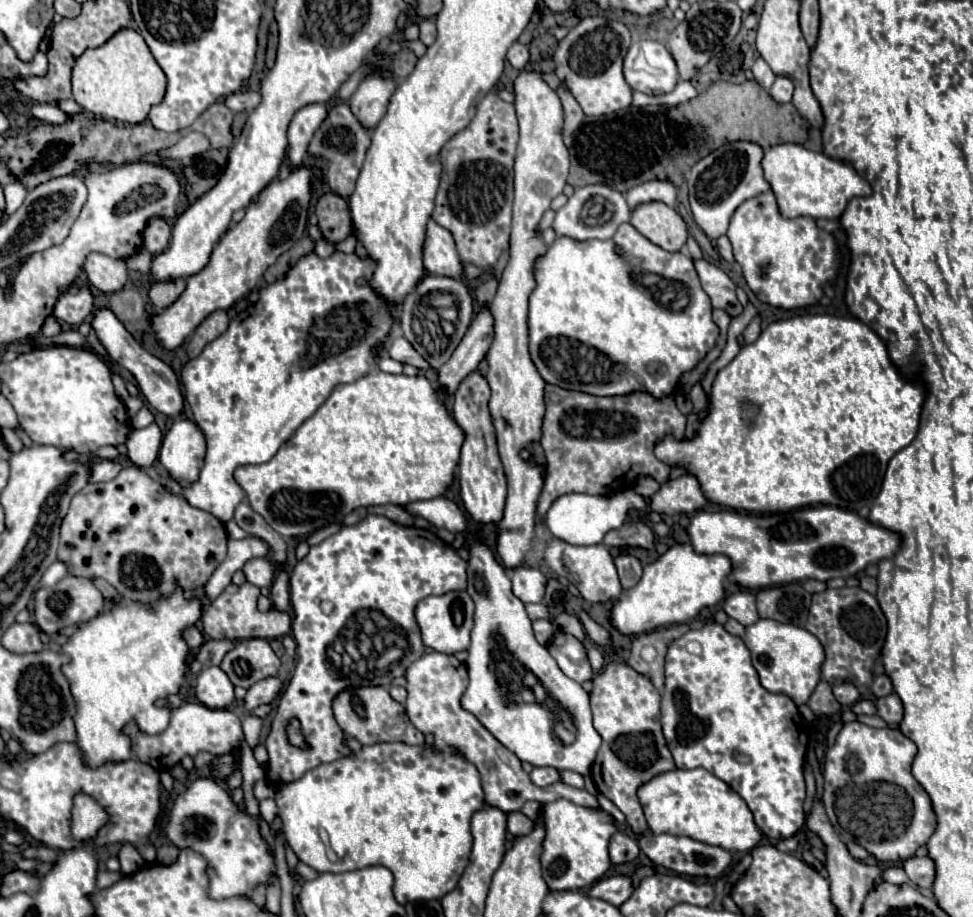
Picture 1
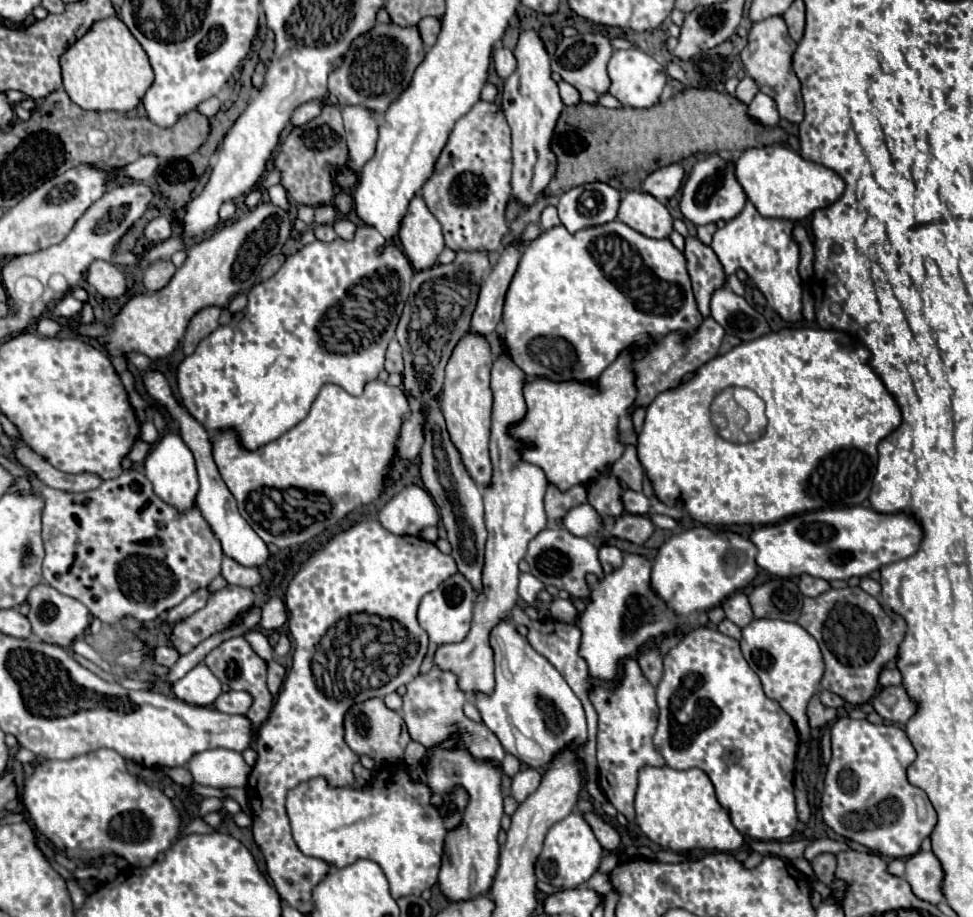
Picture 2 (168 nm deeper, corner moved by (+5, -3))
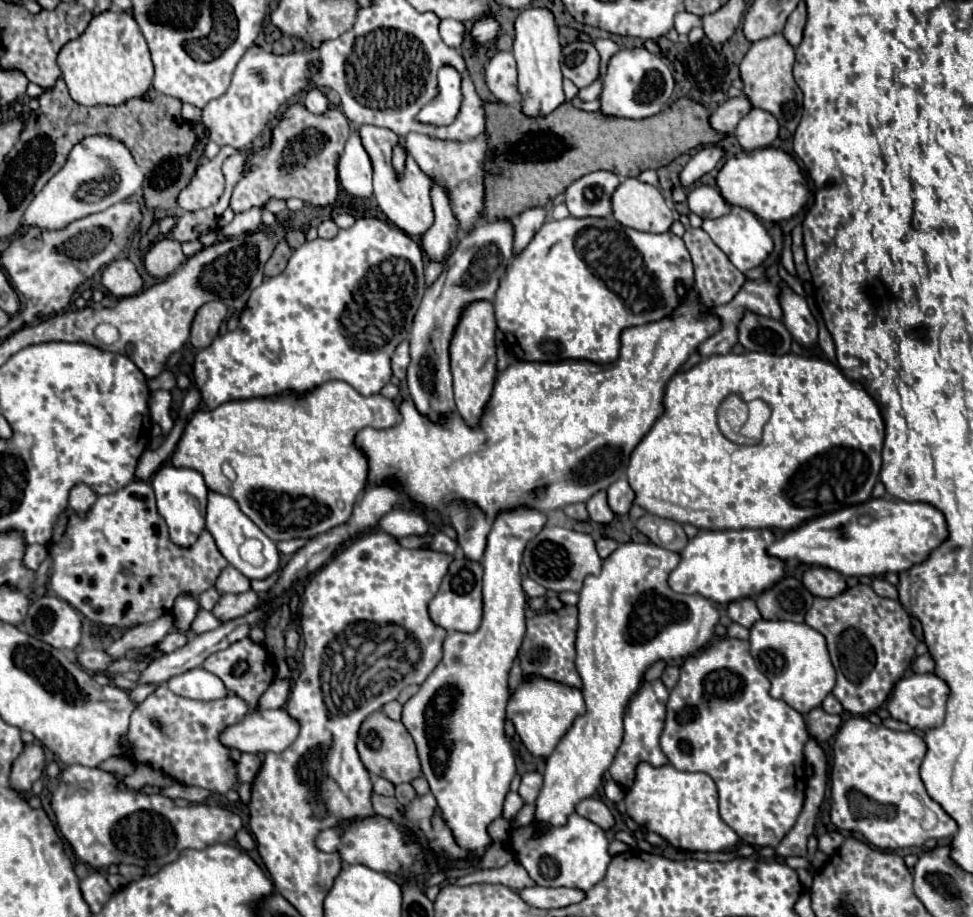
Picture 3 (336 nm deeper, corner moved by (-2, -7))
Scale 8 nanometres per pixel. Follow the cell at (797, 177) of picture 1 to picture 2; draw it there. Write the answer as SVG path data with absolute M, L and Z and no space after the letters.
M767 145L761 149L743 151L735 161L735 177L761 217L789 221L801 221L815 209L829 207L845 191L845 181L833 169L807 161L783 145Z

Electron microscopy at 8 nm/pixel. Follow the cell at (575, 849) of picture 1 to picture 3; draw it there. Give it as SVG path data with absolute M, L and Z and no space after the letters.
M578 813L570 815L570 821L564 827L550 829L542 837L532 837L532 825L512 831L512 849L516 859L524 865L528 875L542 887L576 887L582 891L590 891L596 883L600 883L606 875L606 867L610 863L608 855L608 837L594 825L586 821Z

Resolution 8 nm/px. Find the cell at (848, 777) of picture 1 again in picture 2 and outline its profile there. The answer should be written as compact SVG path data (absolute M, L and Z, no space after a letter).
M841 717L831 727L831 761L823 783L821 813L823 821L837 833L855 843L861 843L887 857L911 857L919 851L921 841L931 835L937 813L927 795L909 783L907 767L915 761L915 749L907 733L895 725L873 725L867 719Z

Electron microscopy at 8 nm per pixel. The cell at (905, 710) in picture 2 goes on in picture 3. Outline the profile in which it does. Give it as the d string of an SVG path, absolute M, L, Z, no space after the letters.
M926 673L926 675L910 675L904 677L896 683L894 691L890 693L886 707L890 711L890 715L898 721L908 723L912 729L932 729L938 727L944 721L944 705L946 705L946 697L948 697L948 689L944 681L938 681L938 677L934 677L934 673Z

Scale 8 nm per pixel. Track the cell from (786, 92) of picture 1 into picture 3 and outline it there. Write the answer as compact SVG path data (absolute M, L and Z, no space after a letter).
M752 109L736 127L736 139L742 145L744 151L754 151L772 145L772 141L778 137L778 119L764 111L764 109Z

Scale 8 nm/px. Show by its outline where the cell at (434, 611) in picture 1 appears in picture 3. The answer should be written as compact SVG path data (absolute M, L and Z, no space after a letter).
M458 557L450 565L450 571L444 577L438 593L430 601L428 613L430 613L430 619L446 631L474 633L482 621L482 565L474 561L466 561L464 557Z

